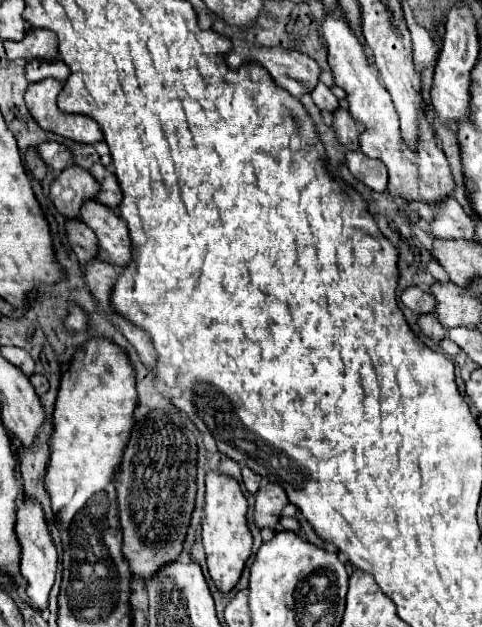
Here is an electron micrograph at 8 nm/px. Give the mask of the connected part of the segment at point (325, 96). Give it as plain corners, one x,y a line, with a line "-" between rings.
317,83
317,87
313,89
313,93
311,93
311,97
313,97
313,101
315,101
315,105
319,107
319,109
327,109
327,111
335,111
339,105
337,105
337,97
331,93
331,89
327,87
327,85
323,85
323,83

